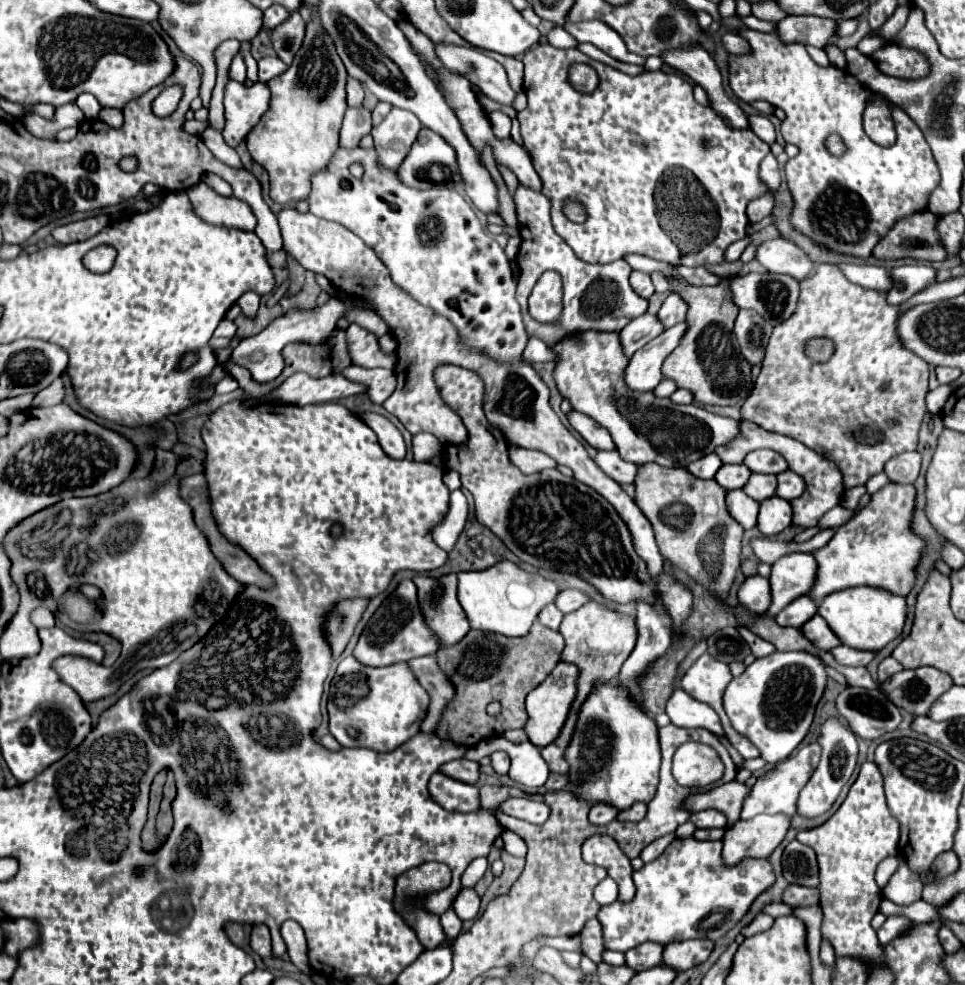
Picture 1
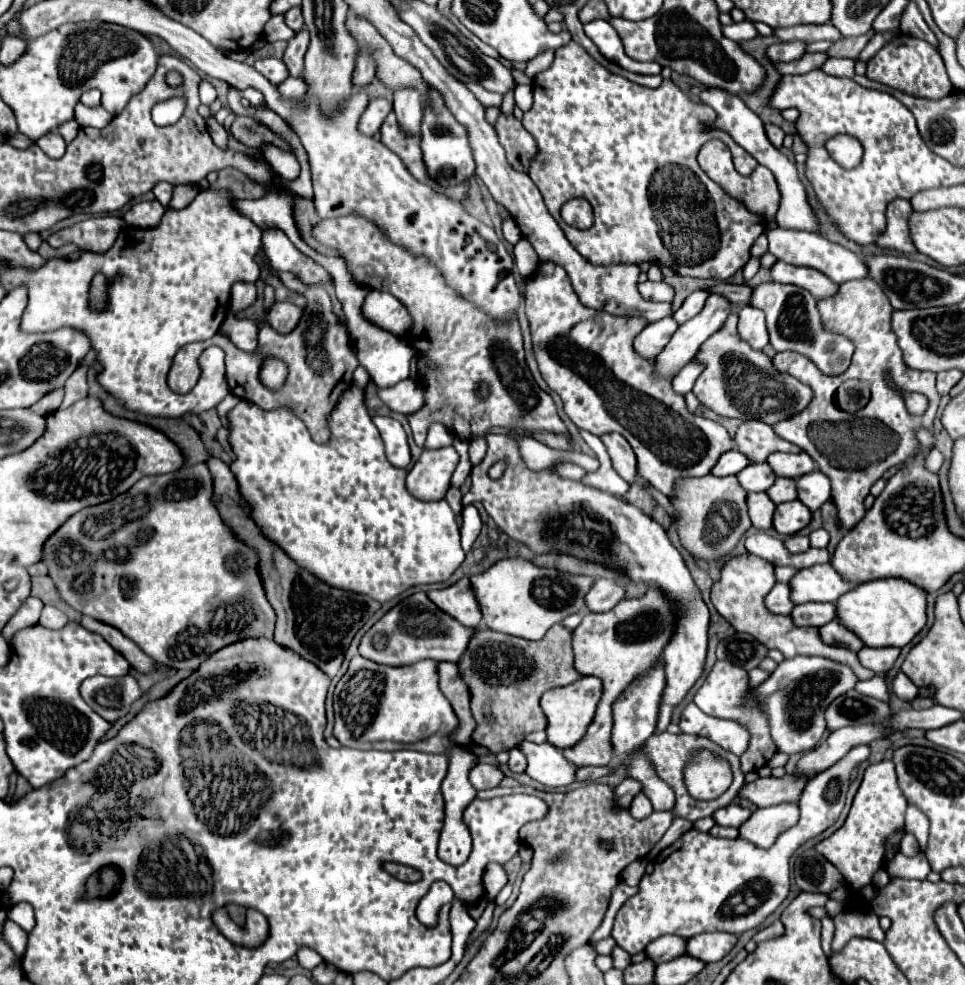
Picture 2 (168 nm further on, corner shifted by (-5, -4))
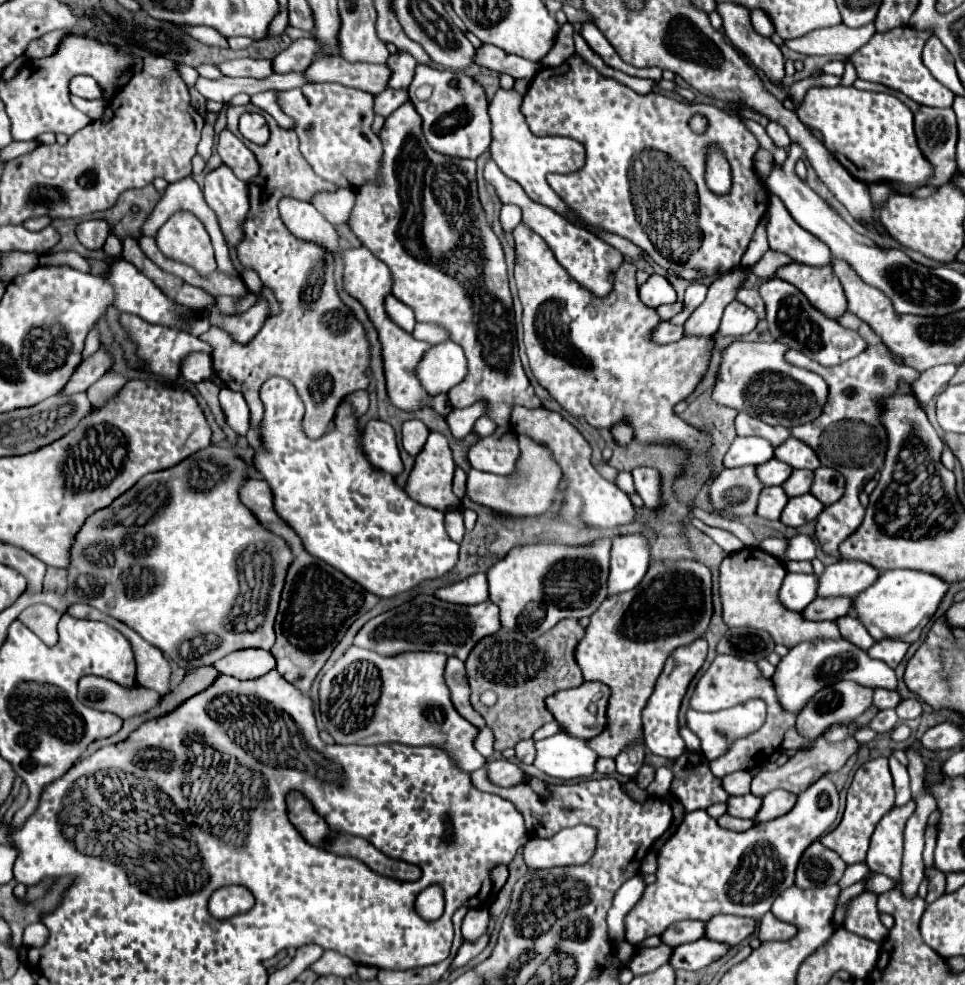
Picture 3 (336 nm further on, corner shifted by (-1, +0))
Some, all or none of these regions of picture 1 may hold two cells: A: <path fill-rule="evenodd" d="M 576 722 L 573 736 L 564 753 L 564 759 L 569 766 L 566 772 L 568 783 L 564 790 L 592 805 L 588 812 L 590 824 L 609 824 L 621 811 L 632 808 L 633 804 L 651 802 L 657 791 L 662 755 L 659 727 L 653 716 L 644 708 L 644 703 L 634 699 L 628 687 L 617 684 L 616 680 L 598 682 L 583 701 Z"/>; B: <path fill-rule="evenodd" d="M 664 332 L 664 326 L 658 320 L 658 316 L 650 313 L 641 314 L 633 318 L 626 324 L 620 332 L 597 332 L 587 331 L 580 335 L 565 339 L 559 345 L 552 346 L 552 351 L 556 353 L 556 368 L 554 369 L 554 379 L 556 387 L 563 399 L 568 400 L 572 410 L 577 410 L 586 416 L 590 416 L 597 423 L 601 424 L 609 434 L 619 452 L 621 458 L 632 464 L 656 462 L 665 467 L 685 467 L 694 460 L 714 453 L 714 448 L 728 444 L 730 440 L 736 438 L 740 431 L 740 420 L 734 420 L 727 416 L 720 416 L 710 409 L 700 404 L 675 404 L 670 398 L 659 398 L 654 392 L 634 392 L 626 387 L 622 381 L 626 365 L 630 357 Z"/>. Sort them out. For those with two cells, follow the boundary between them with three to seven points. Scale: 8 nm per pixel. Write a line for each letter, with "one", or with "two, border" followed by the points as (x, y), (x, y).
A: two, border (592, 805), (597, 802), (608, 803), (619, 813)
B: two, border (618, 332), (622, 353), (628, 359)

